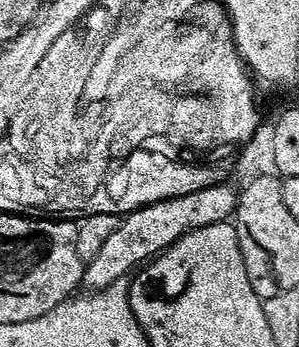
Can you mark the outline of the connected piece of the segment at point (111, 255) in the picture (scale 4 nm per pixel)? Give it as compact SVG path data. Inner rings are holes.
M224 182L207 189L195 190L185 196L155 201L154 204L135 208L122 215L119 226L115 226L114 232L105 239L103 247L95 253L95 258L85 264L84 287L87 286L86 289L89 290L105 288L111 282L128 277L134 269L160 254L183 234L228 221L234 215L239 195L236 187L233 189L228 188L229 186Z

